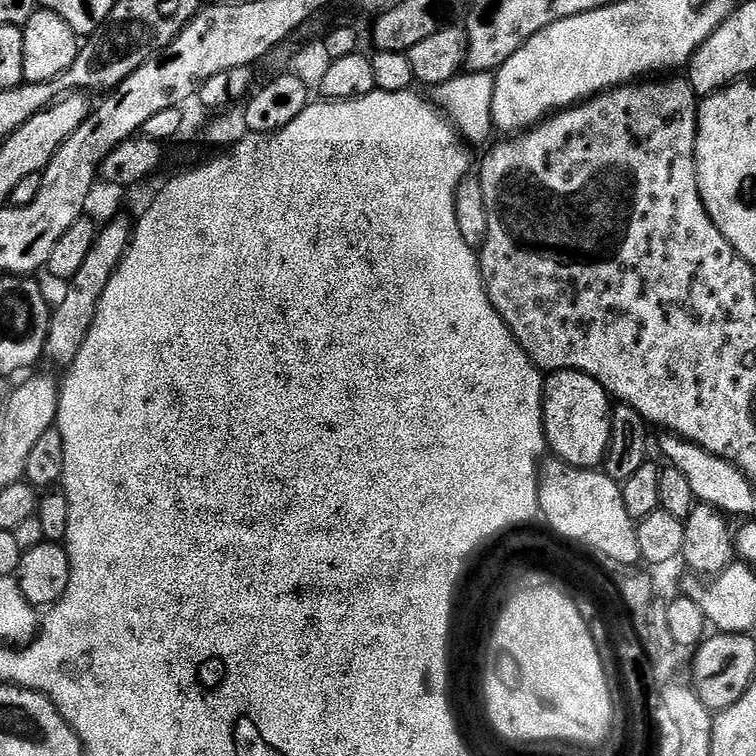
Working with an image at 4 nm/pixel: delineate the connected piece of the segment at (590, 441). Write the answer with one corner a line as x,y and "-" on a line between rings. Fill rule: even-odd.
553,372
544,381
544,439
557,457
575,468
599,469
610,442
610,397
594,378
581,372

